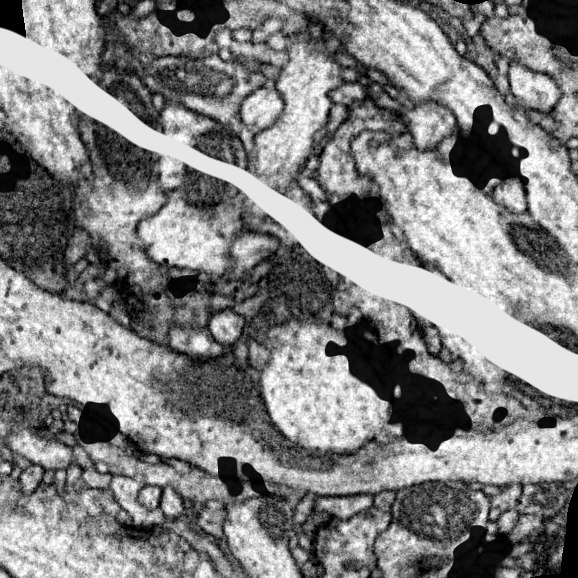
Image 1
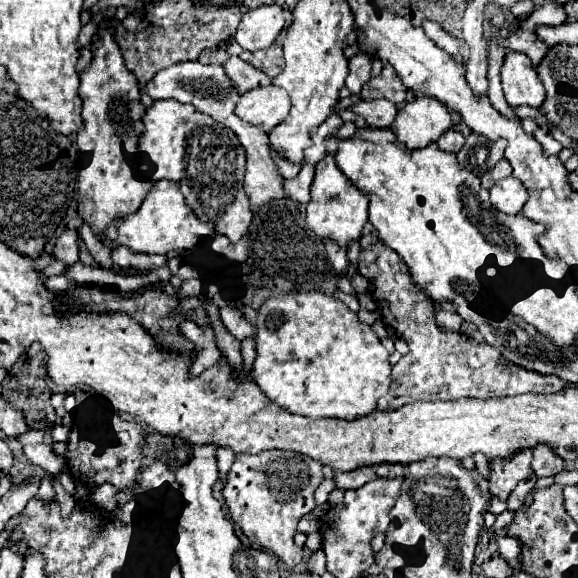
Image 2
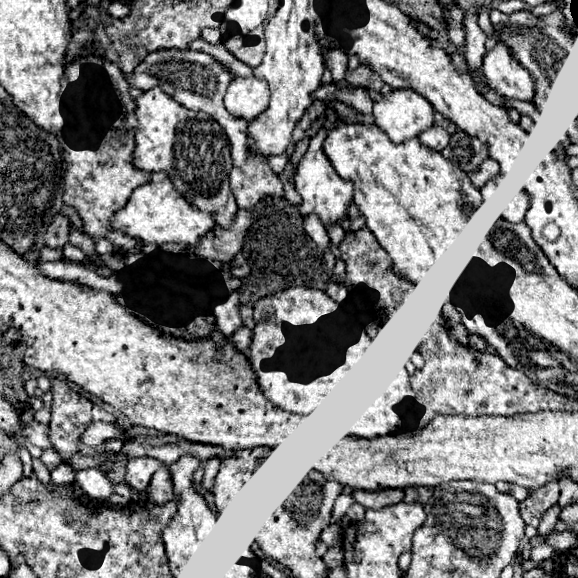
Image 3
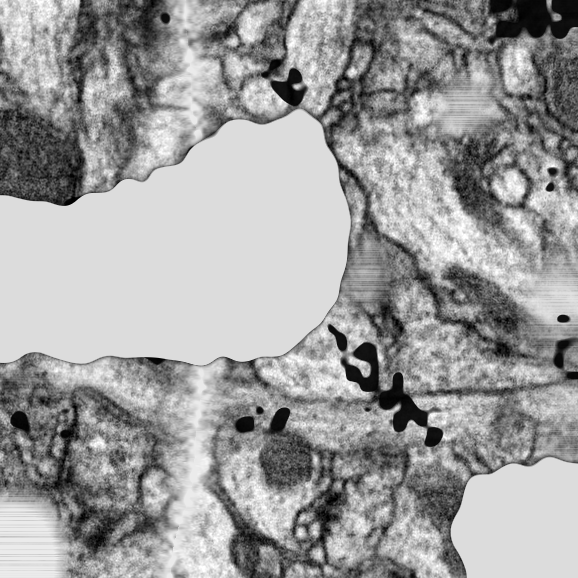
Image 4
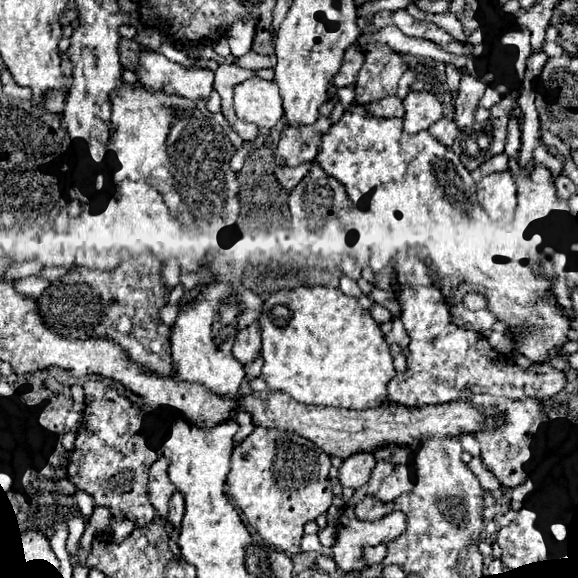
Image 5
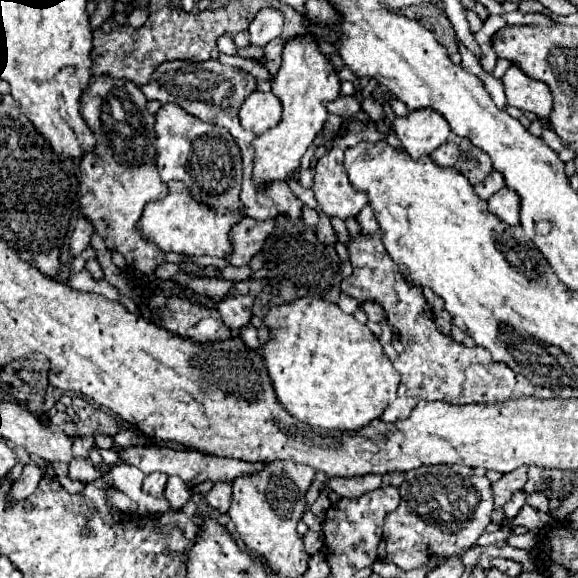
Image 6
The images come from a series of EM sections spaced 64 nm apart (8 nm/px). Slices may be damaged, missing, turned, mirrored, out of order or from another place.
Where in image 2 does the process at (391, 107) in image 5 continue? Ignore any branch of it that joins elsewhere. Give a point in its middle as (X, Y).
(378, 114)

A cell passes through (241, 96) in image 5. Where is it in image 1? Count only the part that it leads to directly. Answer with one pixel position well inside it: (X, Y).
(261, 110)

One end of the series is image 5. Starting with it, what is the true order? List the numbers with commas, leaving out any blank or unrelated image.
5, 4, 2, 3, 6, 1

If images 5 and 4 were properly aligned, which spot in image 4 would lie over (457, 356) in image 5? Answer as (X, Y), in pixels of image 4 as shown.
(447, 348)

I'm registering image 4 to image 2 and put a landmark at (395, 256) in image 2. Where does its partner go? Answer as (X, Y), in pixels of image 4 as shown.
(395, 248)

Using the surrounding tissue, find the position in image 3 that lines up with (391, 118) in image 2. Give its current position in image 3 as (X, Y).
(372, 104)

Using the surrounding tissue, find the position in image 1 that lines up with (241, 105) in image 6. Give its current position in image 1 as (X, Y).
(243, 101)

